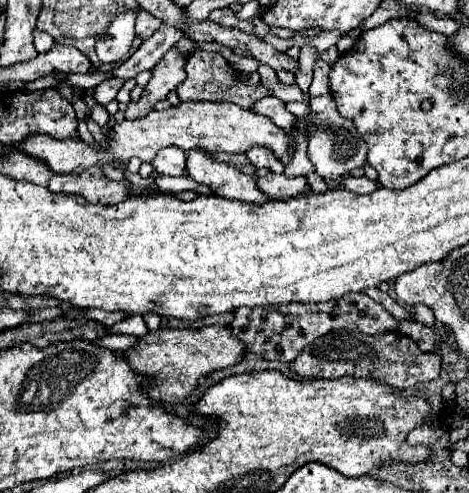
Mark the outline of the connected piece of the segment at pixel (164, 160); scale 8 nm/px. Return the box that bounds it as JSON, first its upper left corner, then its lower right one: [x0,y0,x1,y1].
[151,148,186,176]

